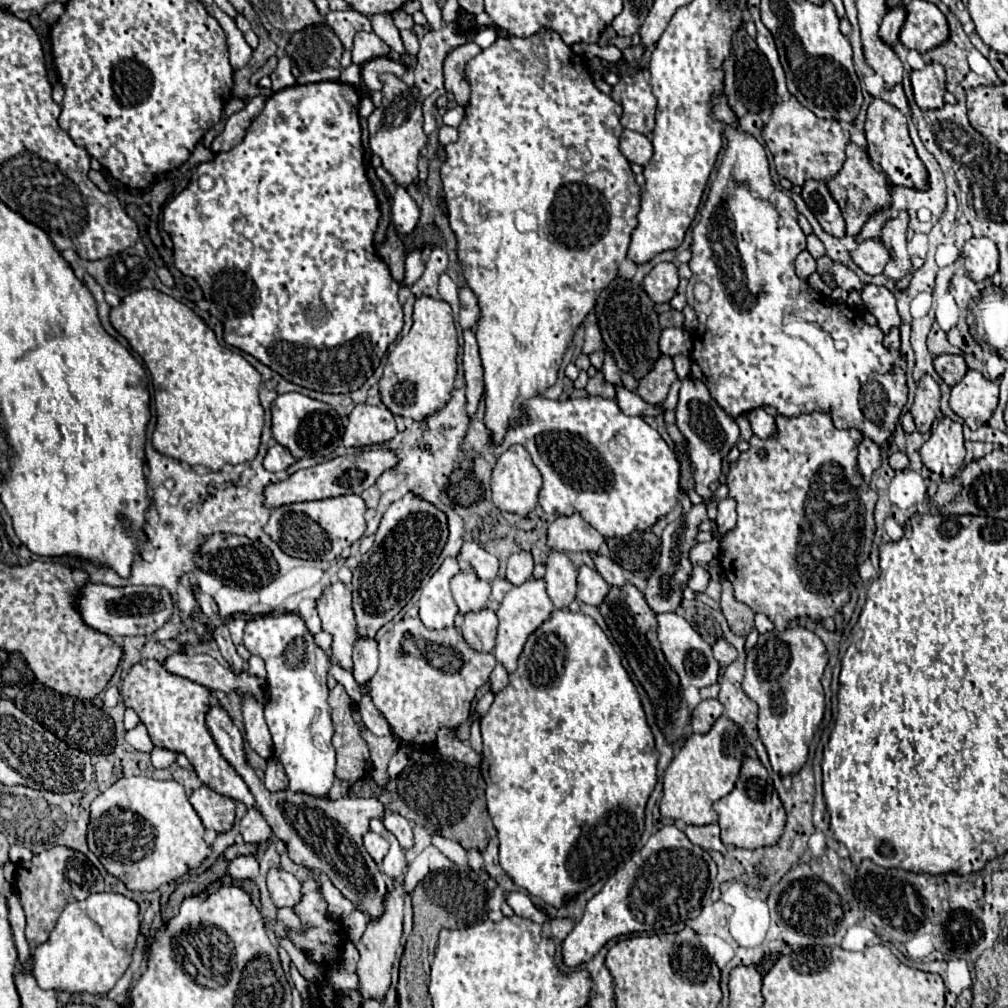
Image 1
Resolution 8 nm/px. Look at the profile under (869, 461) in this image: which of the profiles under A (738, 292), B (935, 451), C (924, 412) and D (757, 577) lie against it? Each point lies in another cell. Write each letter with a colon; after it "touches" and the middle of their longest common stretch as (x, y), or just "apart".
A: touches (872, 439)
B: apart
C: apart
D: touches (858, 464)

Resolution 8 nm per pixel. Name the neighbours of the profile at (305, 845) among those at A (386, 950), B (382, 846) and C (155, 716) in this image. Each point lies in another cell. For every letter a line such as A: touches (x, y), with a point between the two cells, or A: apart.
A: touches (385, 908)
B: touches (368, 851)
C: touches (226, 759)

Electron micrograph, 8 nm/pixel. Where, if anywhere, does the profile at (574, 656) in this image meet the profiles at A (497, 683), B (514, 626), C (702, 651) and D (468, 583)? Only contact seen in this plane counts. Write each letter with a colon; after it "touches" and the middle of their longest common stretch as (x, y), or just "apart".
A: touches (505, 687)
B: touches (526, 640)
C: apart
D: apart

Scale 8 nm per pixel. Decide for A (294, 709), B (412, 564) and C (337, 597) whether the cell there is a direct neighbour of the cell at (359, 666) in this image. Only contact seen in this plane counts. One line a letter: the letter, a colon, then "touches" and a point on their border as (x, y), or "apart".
A: apart
B: touches (365, 638)
C: touches (352, 654)

